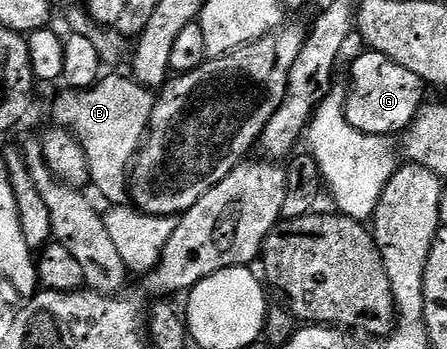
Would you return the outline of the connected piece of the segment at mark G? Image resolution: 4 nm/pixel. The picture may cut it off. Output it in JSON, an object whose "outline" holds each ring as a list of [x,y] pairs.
{"outline":[[[364,51],[353,61],[353,78],[347,81],[348,93],[345,101],[345,115],[353,128],[373,136],[389,137],[397,133],[404,134],[411,122],[417,118],[417,112],[426,104],[427,86],[399,63],[387,55]]]}

